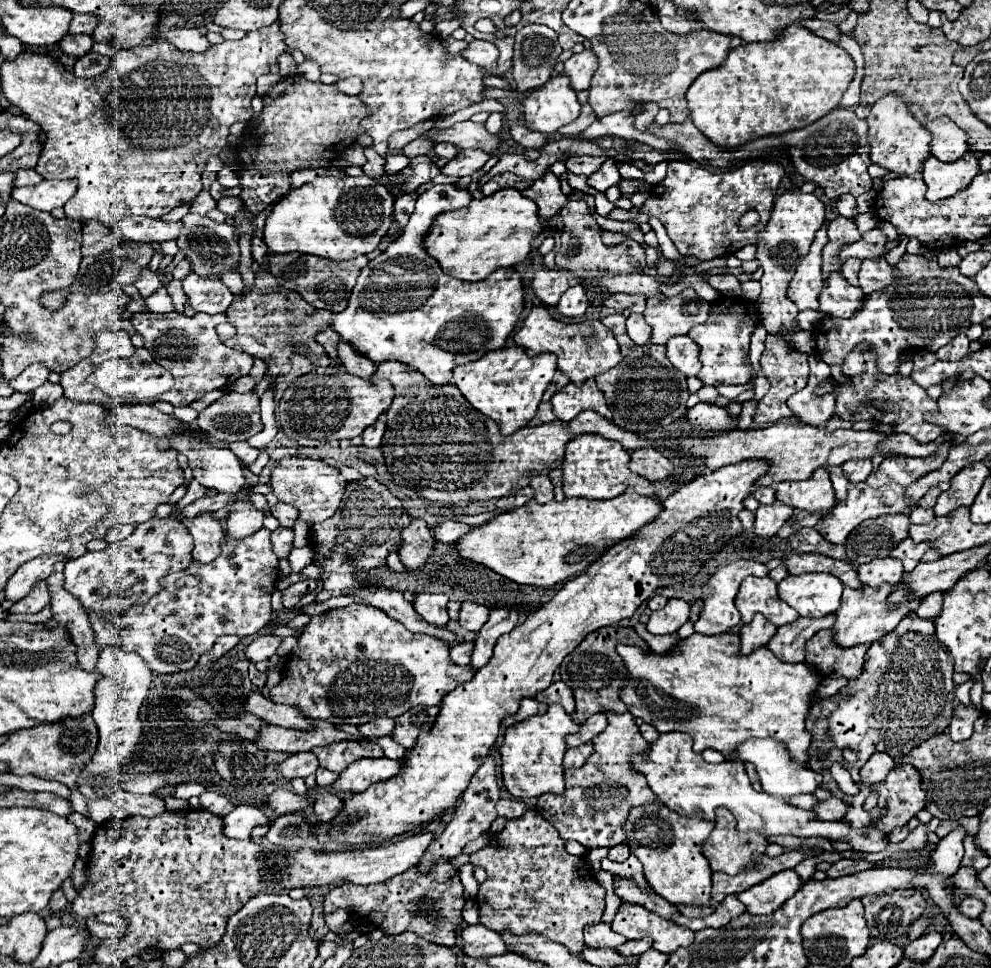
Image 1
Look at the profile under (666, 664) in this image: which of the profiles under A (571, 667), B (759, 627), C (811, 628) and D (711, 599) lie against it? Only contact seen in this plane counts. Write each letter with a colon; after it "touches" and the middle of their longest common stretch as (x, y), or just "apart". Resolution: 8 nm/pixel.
A: touches (627, 668)
B: touches (749, 653)
C: touches (781, 659)
D: touches (711, 635)

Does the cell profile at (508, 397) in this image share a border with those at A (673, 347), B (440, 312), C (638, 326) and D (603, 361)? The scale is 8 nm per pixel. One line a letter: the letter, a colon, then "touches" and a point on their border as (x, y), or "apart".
A: apart
B: touches (474, 360)
C: apart
D: touches (539, 353)

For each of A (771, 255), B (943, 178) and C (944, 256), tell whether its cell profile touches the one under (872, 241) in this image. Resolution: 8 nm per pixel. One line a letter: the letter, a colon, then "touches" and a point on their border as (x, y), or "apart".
A: apart
B: apart
C: apart

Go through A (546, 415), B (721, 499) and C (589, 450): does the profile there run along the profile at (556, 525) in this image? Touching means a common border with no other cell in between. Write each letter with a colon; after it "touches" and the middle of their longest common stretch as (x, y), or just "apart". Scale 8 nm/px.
A: apart
B: touches (616, 544)
C: touches (612, 497)

